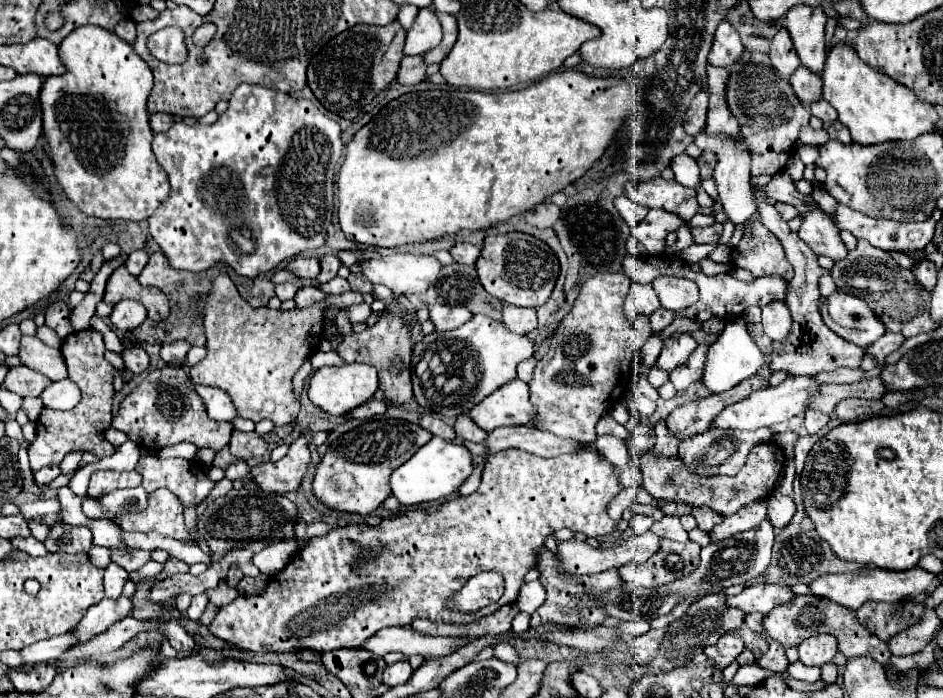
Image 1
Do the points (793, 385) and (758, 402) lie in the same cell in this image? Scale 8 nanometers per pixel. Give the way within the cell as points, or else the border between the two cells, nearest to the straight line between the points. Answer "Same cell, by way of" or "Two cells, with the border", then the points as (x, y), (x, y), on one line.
Same cell, by way of (775, 395)

